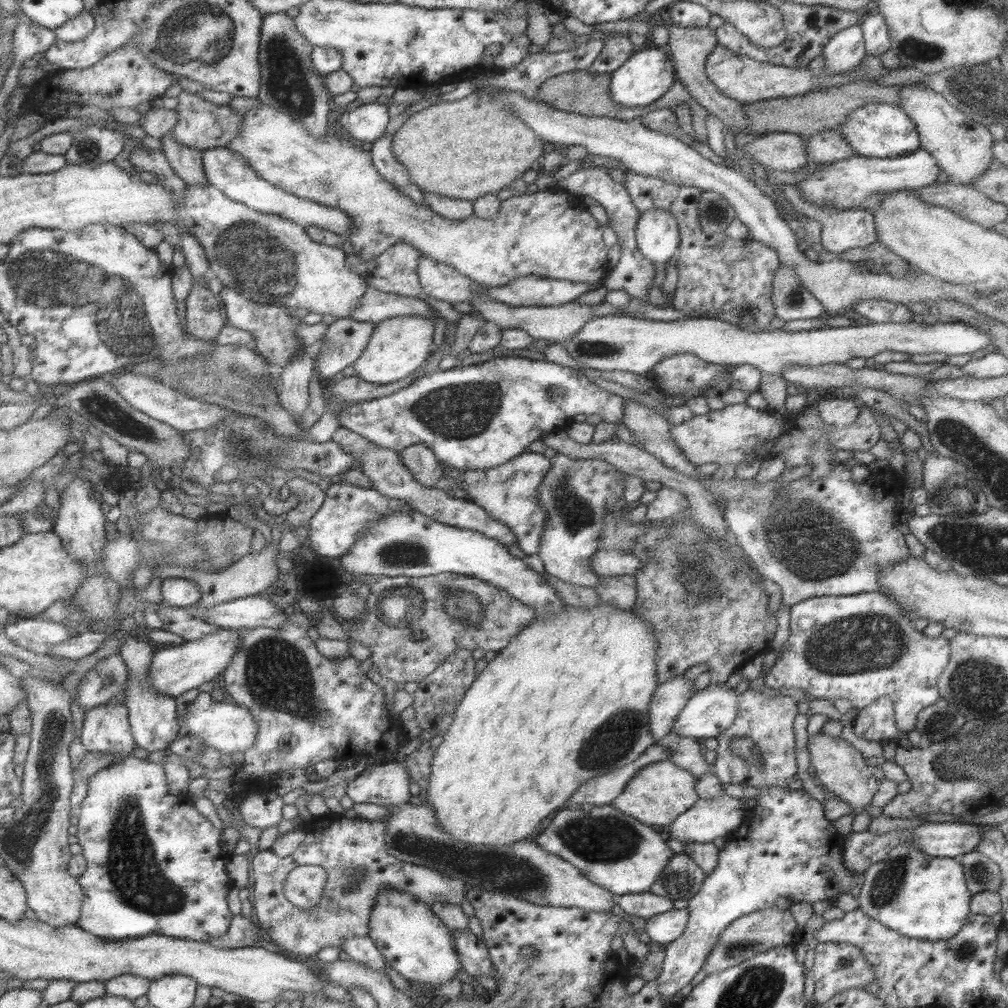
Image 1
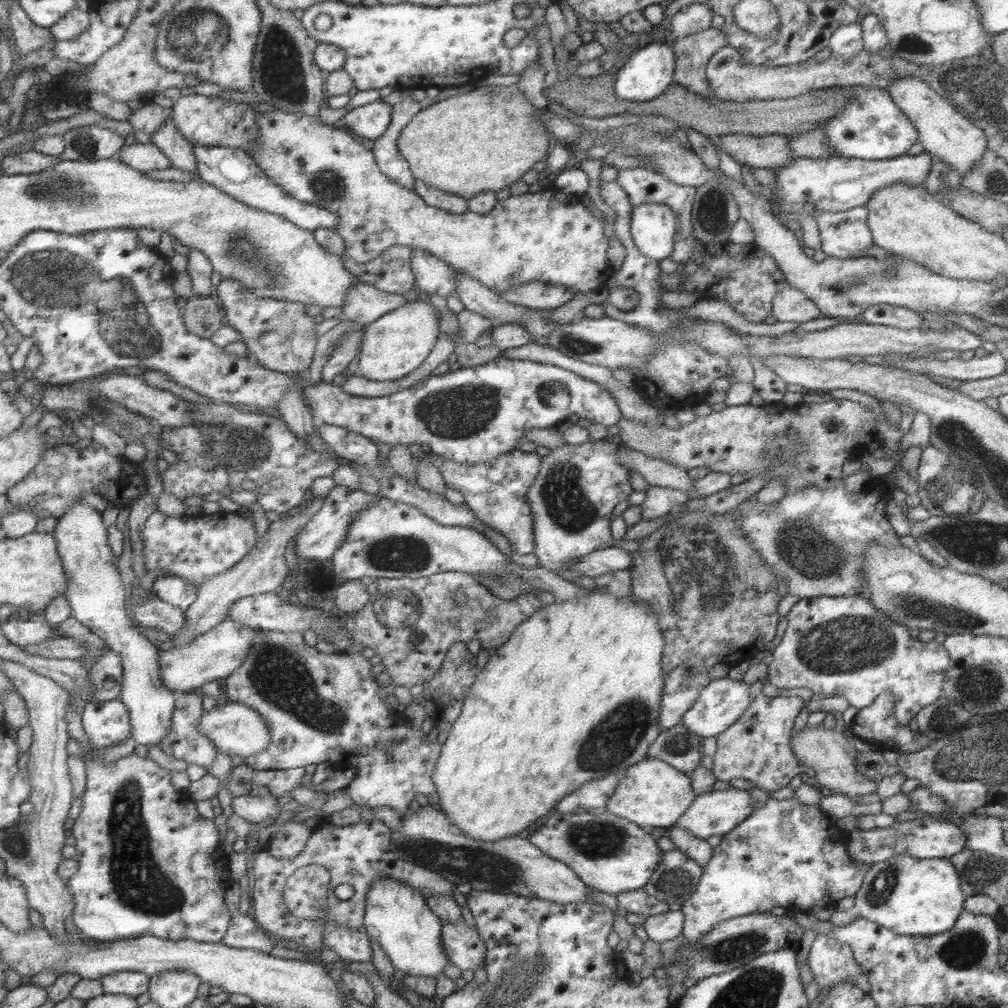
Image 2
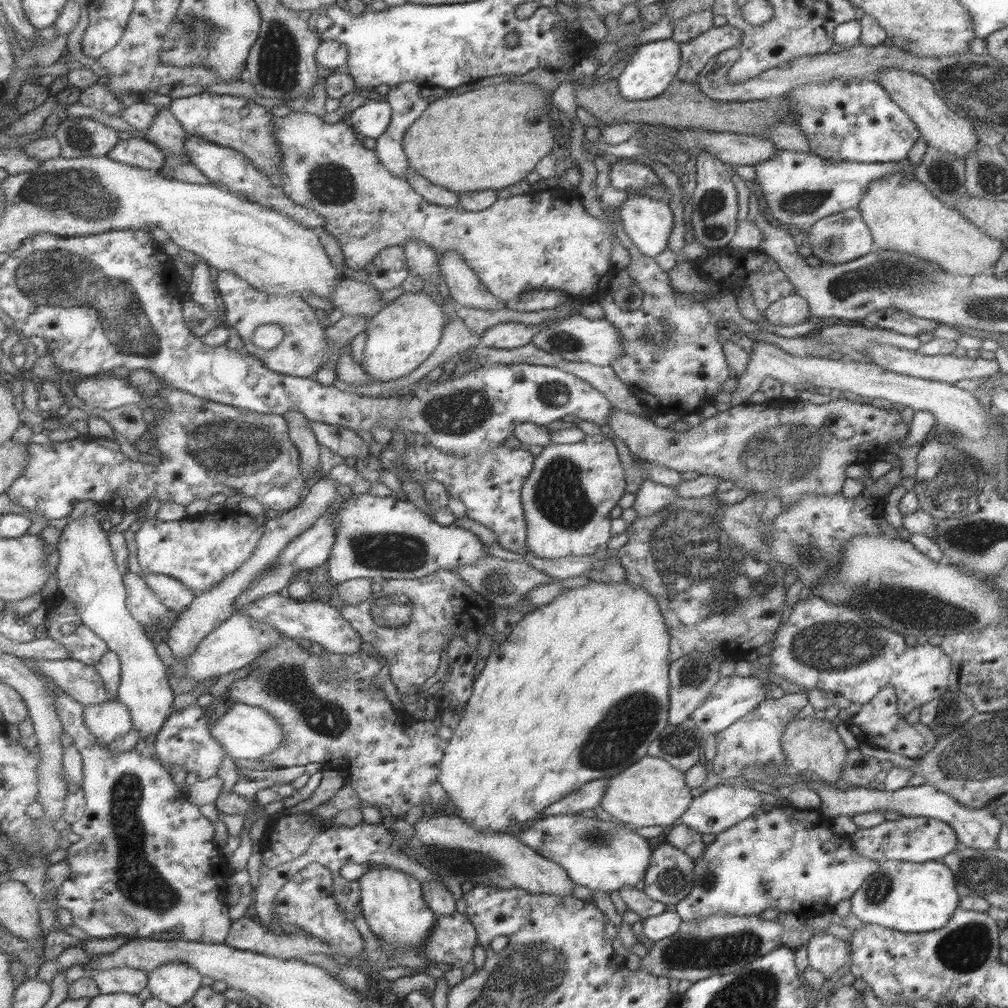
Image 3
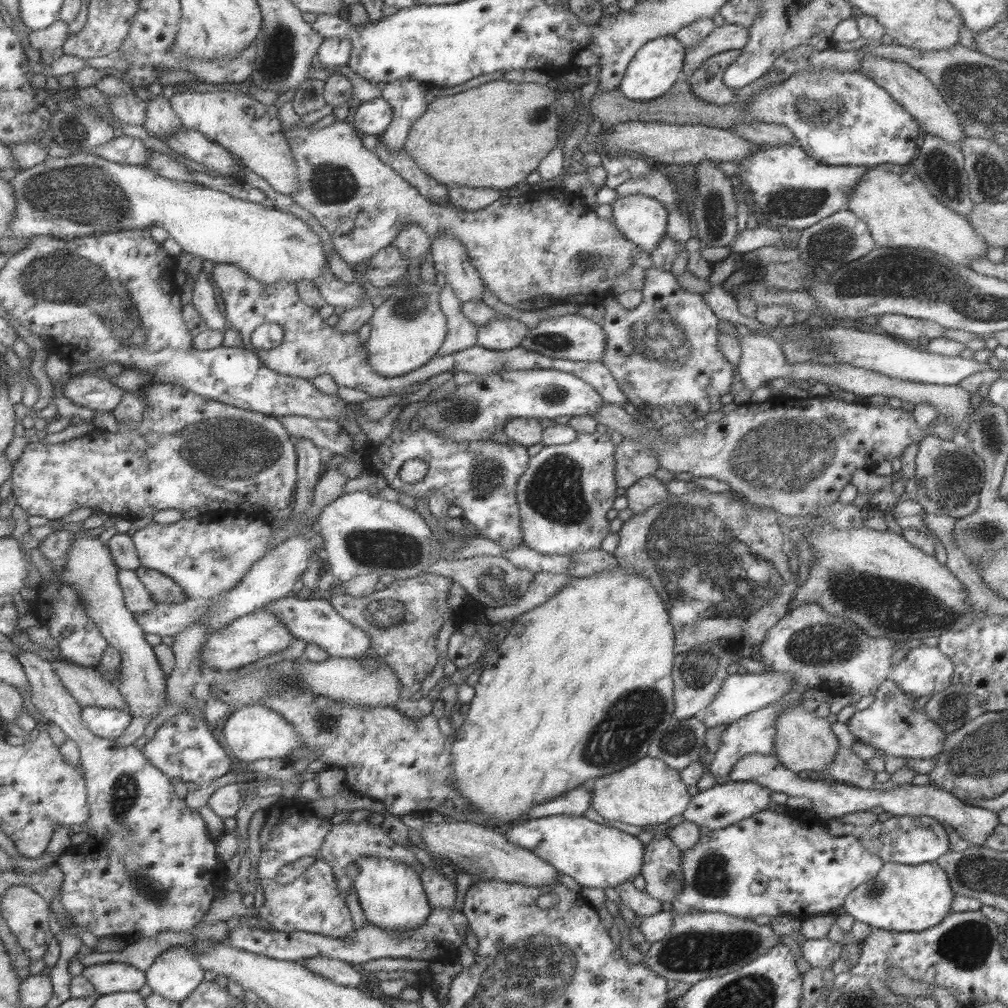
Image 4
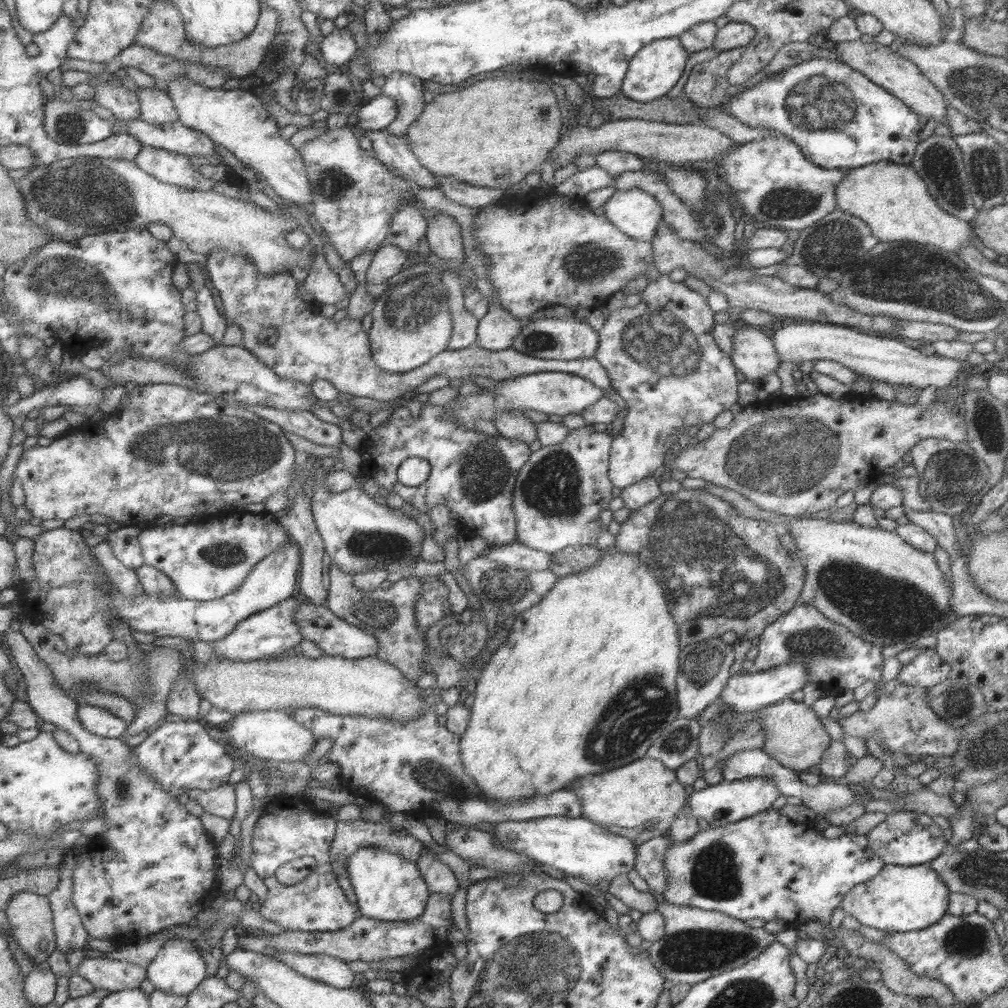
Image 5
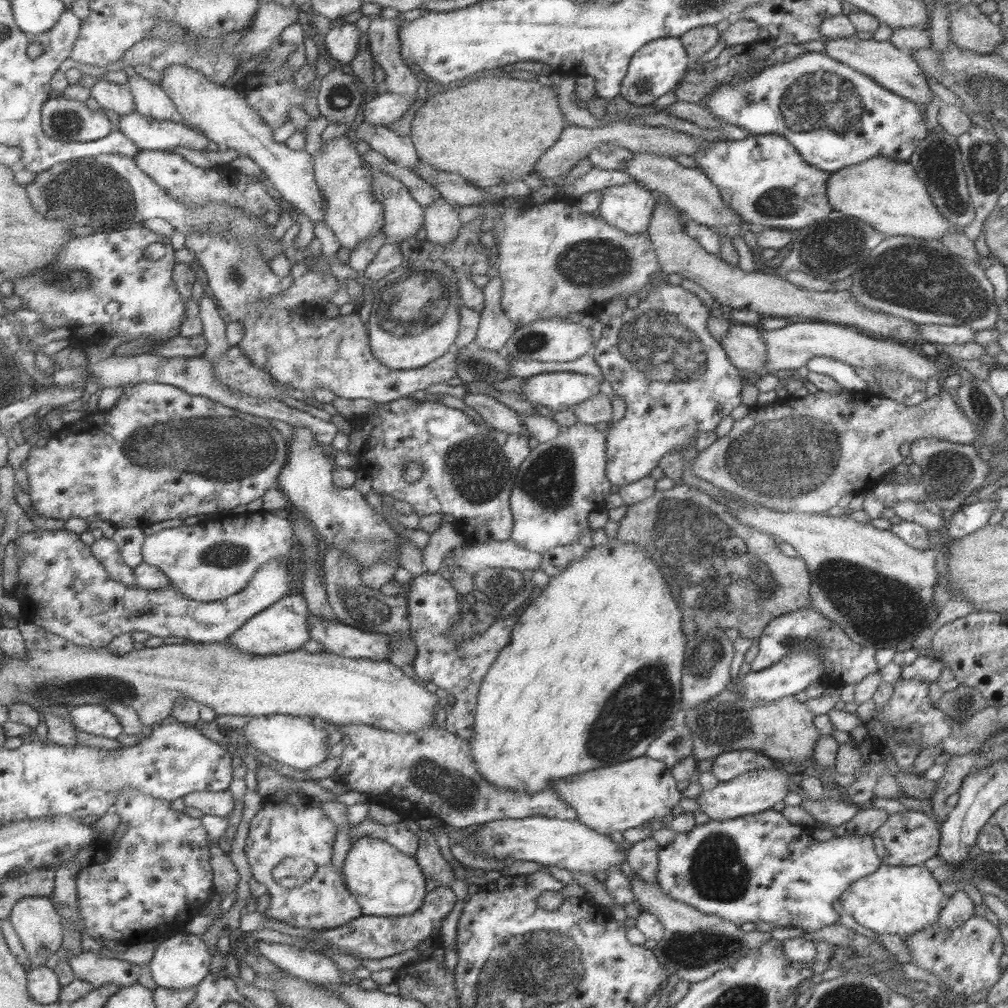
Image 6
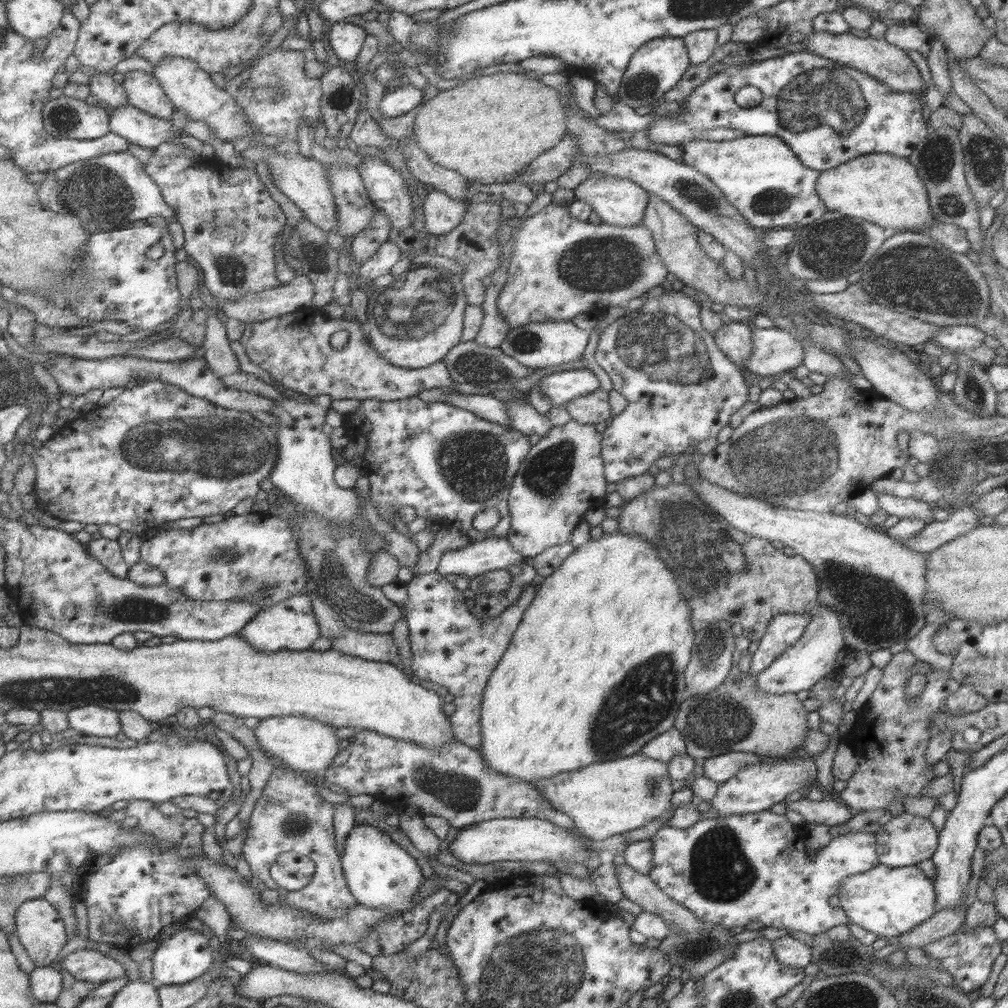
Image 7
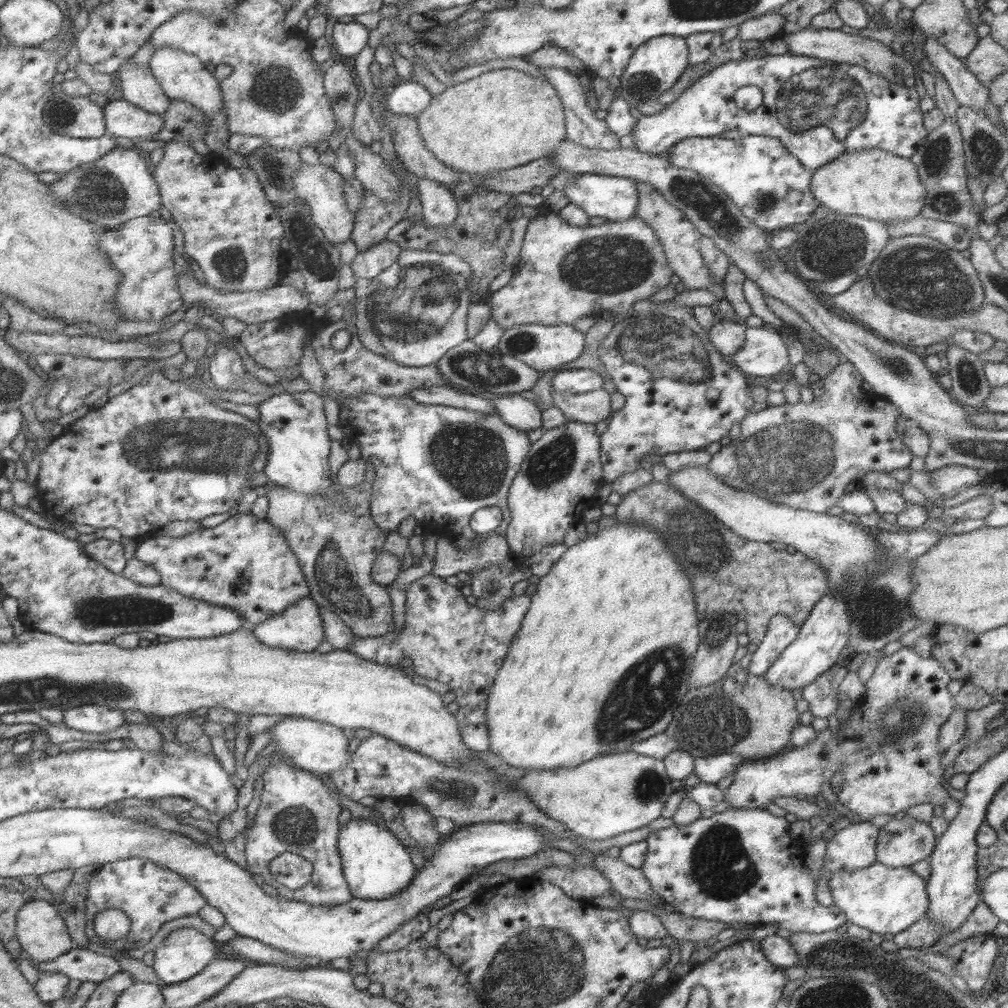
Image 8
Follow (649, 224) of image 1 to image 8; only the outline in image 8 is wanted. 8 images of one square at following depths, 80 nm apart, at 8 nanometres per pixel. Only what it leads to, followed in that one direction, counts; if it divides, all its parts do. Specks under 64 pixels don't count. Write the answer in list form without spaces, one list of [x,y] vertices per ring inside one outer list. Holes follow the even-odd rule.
[[[579,173],[575,180],[568,181],[563,194],[571,204],[576,204],[589,217],[599,216],[607,221],[626,221],[636,214],[636,186],[631,179],[605,174]]]

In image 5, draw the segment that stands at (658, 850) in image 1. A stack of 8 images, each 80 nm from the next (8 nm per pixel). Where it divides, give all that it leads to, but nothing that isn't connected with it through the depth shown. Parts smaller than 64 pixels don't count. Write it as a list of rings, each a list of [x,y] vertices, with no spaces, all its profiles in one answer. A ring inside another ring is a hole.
[[[581,816],[571,818],[563,817],[543,817],[532,818],[522,821],[503,821],[497,823],[491,830],[493,842],[503,850],[513,851],[517,855],[525,855],[538,864],[547,864],[565,874],[576,876],[580,880],[585,880],[587,884],[597,885],[601,880],[608,880],[625,875],[632,868],[637,854],[636,846],[627,838],[617,835],[613,831],[608,831],[605,827],[593,824],[590,820]]]

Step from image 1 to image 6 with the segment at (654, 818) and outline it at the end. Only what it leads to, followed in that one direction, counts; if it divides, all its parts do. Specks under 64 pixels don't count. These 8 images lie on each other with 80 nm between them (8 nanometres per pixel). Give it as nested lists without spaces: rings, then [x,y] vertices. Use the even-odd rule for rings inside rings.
[[[643,754],[640,757],[629,759],[628,761],[599,767],[585,774],[573,774],[567,778],[558,778],[549,782],[549,787],[567,806],[570,806],[576,814],[576,819],[591,830],[596,830],[599,834],[609,835],[613,831],[620,833],[628,828],[641,826],[643,822],[655,818],[658,821],[670,818],[678,810],[678,800],[682,794],[675,787],[676,780],[672,777],[670,768],[660,760],[653,760]]]

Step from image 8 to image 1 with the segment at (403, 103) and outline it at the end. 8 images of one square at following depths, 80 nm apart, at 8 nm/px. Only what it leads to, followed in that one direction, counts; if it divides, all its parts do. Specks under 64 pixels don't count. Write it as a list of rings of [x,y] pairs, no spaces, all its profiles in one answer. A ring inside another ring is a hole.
[[[373,102],[343,113],[339,123],[348,136],[374,144],[385,135],[391,120],[389,105]]]

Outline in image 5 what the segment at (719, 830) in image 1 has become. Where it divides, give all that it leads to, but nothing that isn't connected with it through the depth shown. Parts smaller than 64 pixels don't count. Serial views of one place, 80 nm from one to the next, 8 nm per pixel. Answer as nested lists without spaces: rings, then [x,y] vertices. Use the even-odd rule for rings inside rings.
[[[745,777],[731,782],[721,780],[717,784],[690,793],[687,798],[690,811],[687,813],[695,818],[703,818],[709,825],[724,825],[771,808],[771,802],[781,795],[775,783],[765,777]]]

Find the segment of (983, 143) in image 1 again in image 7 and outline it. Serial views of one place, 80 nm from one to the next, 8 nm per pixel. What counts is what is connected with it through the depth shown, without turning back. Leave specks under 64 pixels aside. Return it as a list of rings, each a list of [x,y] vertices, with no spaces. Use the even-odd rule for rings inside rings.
[[[811,31],[798,42],[805,45],[807,52],[841,65],[853,67],[855,73],[869,74],[879,82],[886,84],[890,90],[909,92],[909,94],[915,94],[921,98],[924,96],[921,88],[924,84],[913,61],[907,57],[906,51],[889,44],[886,40],[872,36],[859,38],[852,35],[851,32],[831,34],[830,32]]]

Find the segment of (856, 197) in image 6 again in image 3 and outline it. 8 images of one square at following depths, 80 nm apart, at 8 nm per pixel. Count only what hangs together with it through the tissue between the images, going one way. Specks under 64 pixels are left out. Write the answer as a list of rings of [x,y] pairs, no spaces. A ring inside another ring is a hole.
[[[901,172],[901,174],[887,174],[885,178],[869,182],[862,197],[857,202],[862,219],[867,225],[867,229],[872,237],[872,242],[878,250],[891,250],[891,252],[903,252],[903,254],[917,255],[919,258],[937,263],[945,272],[974,275],[989,274],[994,263],[1002,254],[1001,249],[1005,247],[1005,242],[991,239],[981,233],[977,226],[973,226],[959,211],[945,206],[937,200],[923,186],[911,172]]]

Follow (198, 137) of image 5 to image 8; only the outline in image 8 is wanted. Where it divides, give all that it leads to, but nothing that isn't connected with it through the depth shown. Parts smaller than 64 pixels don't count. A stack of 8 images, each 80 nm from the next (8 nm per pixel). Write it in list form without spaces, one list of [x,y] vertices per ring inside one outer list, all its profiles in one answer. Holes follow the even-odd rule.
[[[124,98],[108,101],[104,108],[107,114],[105,123],[111,136],[153,141],[153,135],[158,139],[159,134],[163,132],[163,116],[139,108]]]

